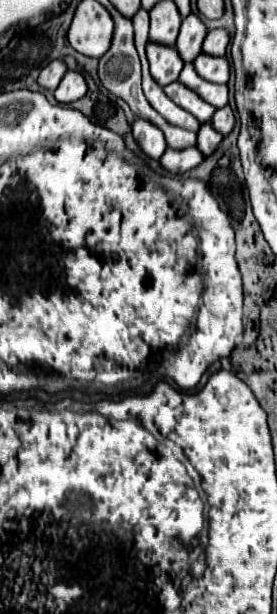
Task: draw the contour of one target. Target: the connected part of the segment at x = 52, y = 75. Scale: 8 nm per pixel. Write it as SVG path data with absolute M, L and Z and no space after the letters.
M53 60L49 62L41 72L39 72L39 78L37 78L37 84L47 88L47 90L55 90L61 82L61 78L65 76L67 72L67 66L63 60Z

